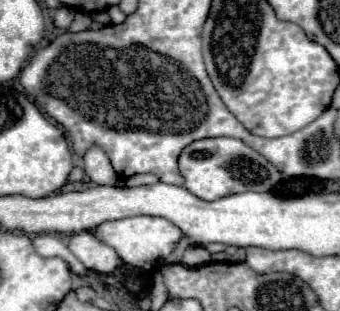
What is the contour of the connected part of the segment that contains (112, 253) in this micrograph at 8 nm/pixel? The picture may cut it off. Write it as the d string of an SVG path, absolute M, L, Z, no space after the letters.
M80 232L70 238L70 252L86 266L102 274L112 274L120 268L122 260L114 248L102 244L92 236L92 232Z

